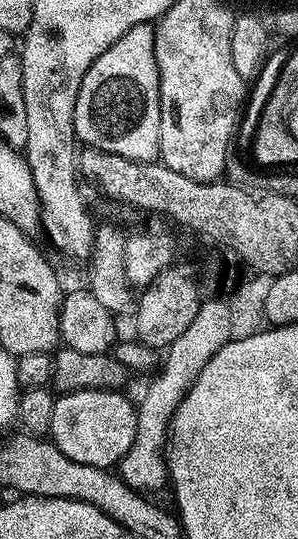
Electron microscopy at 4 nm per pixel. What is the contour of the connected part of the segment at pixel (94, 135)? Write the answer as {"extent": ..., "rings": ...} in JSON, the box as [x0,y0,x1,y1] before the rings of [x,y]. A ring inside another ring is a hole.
{"extent":[74,23,160,163],"rings":[[[152,23],[134,25],[82,77],[82,89],[78,89],[78,101],[74,105],[74,129],[77,140],[85,148],[93,147],[99,151],[116,153],[118,157],[126,157],[143,163],[154,163],[160,157],[160,78],[154,53],[156,33]]]}

